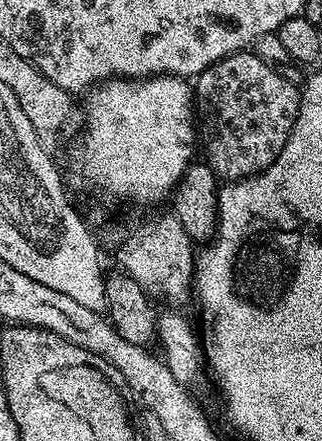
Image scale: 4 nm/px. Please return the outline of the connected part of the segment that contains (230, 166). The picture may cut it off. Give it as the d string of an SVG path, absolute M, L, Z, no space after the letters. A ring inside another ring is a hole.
M243 51L218 60L199 73L192 89L195 99L199 138L204 141L205 162L223 182L240 181L267 169L283 150L299 113L301 90L284 77L275 66L267 64L255 52Z

